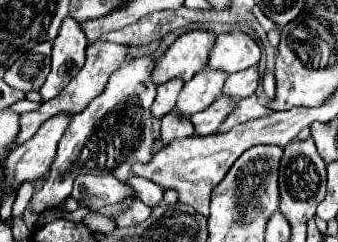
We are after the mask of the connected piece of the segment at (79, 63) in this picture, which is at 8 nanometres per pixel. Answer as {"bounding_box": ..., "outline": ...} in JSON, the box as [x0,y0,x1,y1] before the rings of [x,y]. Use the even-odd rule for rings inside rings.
{"bounding_box":[40,18,86,100],"outline":[[[66,18],[54,40],[52,48],[52,72],[48,74],[40,94],[44,100],[50,100],[60,94],[60,90],[82,70],[86,58],[86,34],[80,28],[76,18]]]}

